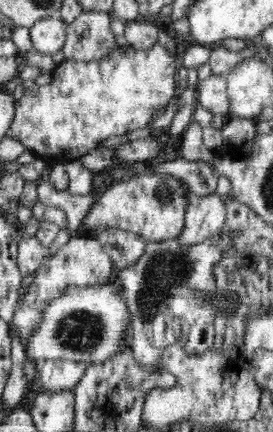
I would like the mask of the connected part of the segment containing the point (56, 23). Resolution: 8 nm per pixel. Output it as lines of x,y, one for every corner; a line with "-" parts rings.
59,16
35,22
30,29
32,47
49,56
61,51
66,41
66,26

